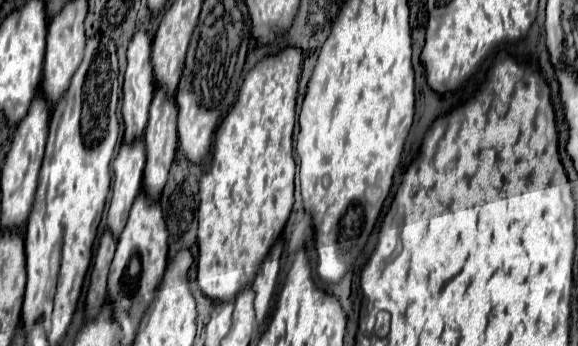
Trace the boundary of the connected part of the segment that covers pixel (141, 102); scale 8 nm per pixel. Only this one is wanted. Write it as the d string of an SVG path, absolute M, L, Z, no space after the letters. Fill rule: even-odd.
M138 30L128 46L128 68L124 76L124 102L122 102L122 116L124 116L124 142L132 144L144 136L144 128L148 124L148 110L154 96L154 76L150 64L150 48L152 42L144 30Z

